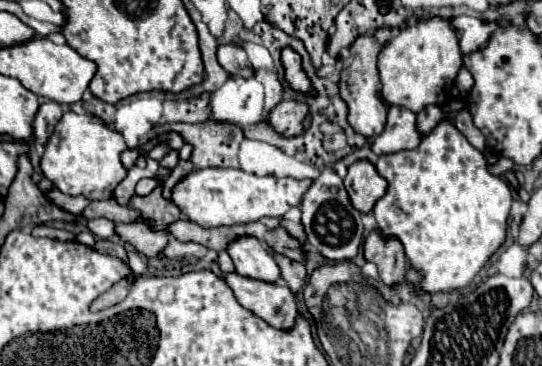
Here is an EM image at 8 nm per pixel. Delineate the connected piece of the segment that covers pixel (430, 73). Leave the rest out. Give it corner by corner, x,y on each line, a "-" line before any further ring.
443,18
421,20
407,26
379,52
379,74
381,74
381,96
391,106
403,106
411,112
435,104
443,106
449,100
453,80
463,66
459,42
451,24

